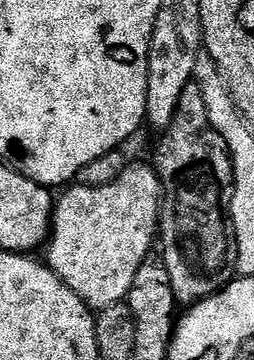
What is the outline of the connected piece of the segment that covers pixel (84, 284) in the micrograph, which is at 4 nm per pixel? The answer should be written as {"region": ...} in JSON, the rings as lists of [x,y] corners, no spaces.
{"region":[[[129,163],[126,164],[123,175],[119,175],[119,179],[115,179],[115,183],[107,183],[103,187],[95,187],[94,189],[90,189],[87,185],[77,183],[72,187],[66,188],[62,193],[65,194],[63,194],[62,197],[58,196],[55,201],[53,228],[47,242],[47,250],[49,249],[47,264],[49,268],[52,269],[53,273],[57,275],[59,279],[65,281],[67,288],[75,291],[75,295],[79,295],[79,299],[83,299],[85,304],[94,311],[100,311],[112,305],[122,304],[122,302],[128,298],[131,287],[135,283],[135,275],[139,275],[139,267],[150,260],[149,252],[151,252],[152,249],[154,252],[155,242],[159,237],[161,227],[161,176],[157,174],[157,170],[152,164],[133,165],[133,163]]]}

